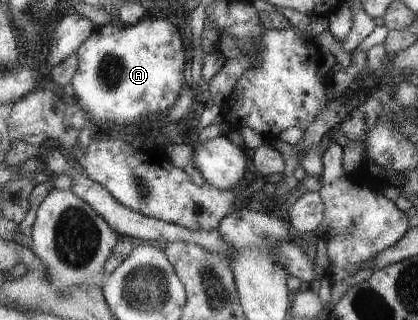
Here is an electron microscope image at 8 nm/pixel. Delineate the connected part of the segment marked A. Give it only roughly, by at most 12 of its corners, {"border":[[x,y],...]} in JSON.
{"border":[[165,19],[107,23],[72,80],[89,120],[171,108],[185,52]]}

